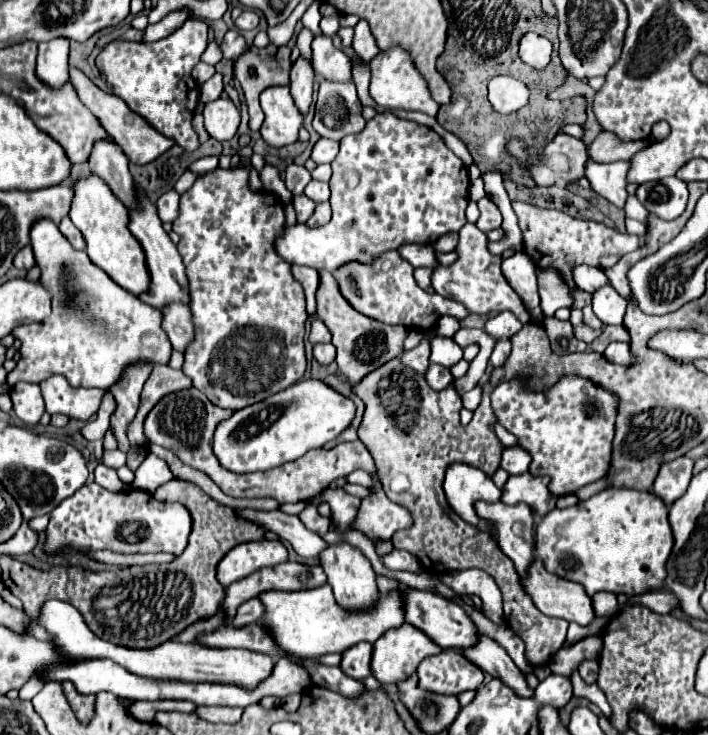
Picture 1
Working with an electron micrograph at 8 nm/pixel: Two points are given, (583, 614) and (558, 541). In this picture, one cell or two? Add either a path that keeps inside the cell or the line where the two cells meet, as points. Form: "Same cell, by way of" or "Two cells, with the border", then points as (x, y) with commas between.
Two cells, with the border (537, 559), (543, 562), (544, 568), (548, 572), (572, 582), (579, 582), (592, 597)

